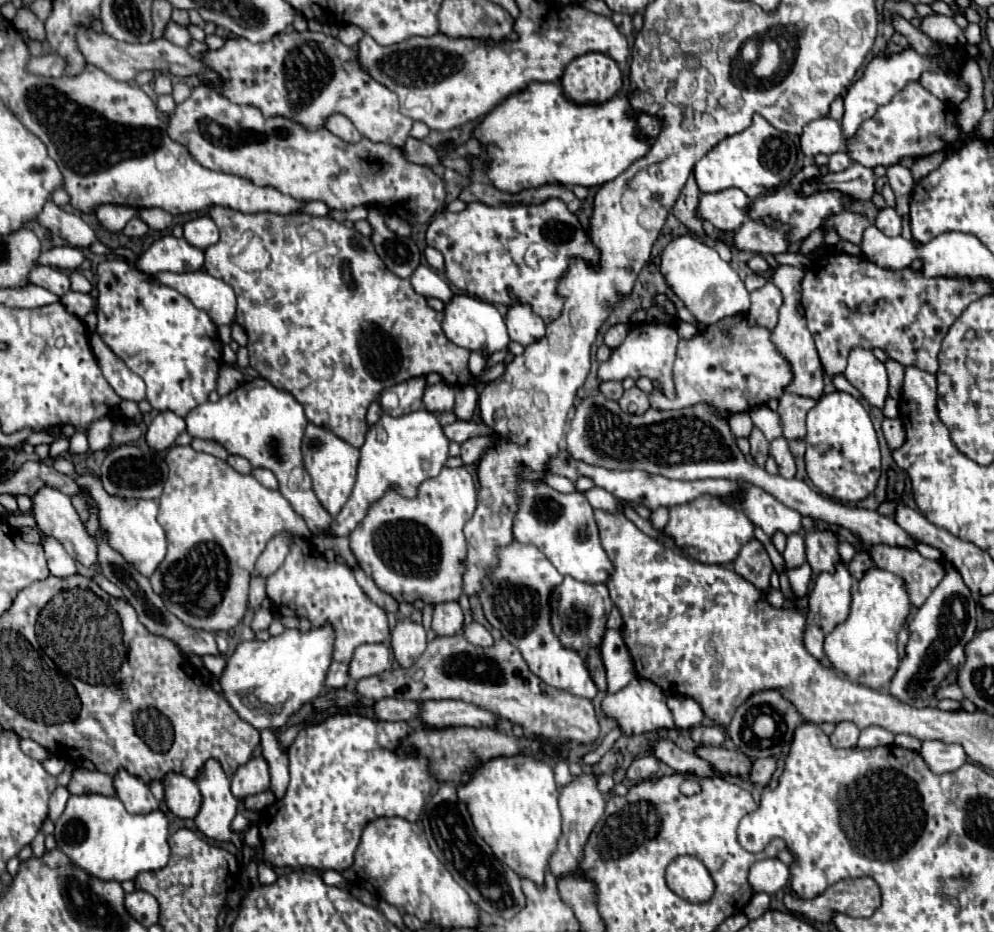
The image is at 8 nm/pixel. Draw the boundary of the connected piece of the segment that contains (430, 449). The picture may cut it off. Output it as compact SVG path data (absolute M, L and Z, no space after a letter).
M419 409L401 417L383 415L367 431L365 443L361 447L357 481L349 501L333 521L333 535L349 535L363 521L369 507L379 501L389 489L395 489L403 497L417 497L419 485L439 475L441 467L447 461L447 449L449 439L443 435L443 429L437 423L435 415L431 415L427 409Z

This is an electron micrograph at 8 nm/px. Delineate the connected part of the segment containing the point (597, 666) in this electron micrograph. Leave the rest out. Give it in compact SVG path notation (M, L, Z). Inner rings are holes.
M565 577L563 583L551 591L551 629L565 647L579 653L599 691L607 689L605 667L601 661L599 647L605 635L605 621L611 607L613 603L609 599L609 591L605 585L589 585L589 583L575 581L573 577Z

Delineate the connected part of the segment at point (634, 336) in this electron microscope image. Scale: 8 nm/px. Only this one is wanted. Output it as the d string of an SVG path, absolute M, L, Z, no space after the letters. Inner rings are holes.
M639 323L629 329L627 339L621 343L621 347L611 351L611 357L599 367L599 379L601 381L623 381L627 377L639 379L649 377L651 381L659 381L663 395L673 399L675 397L675 385L673 385L673 361L679 345L679 335L673 323Z

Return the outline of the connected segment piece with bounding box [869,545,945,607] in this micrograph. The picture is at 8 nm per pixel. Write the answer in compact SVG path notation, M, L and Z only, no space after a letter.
M871 545L869 553L879 569L885 569L905 581L905 589L915 607L921 607L929 593L945 577L945 567L941 561L925 559L915 549Z

